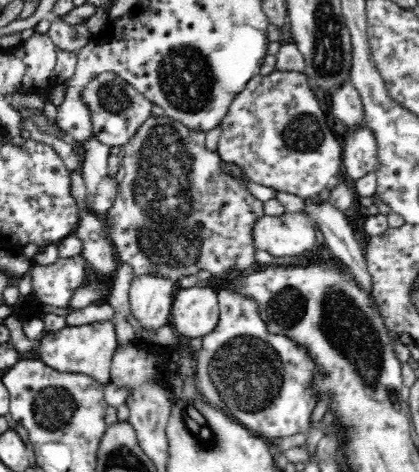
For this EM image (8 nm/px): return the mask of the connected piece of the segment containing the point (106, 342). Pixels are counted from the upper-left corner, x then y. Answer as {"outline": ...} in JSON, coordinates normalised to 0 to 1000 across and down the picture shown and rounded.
{"outline":[[[236,678],[198,691],[150,695],[100,725],[91,758],[131,784],[200,786],[236,809],[255,814],[263,809],[267,763],[282,739],[277,712],[284,699],[270,678]]]}

